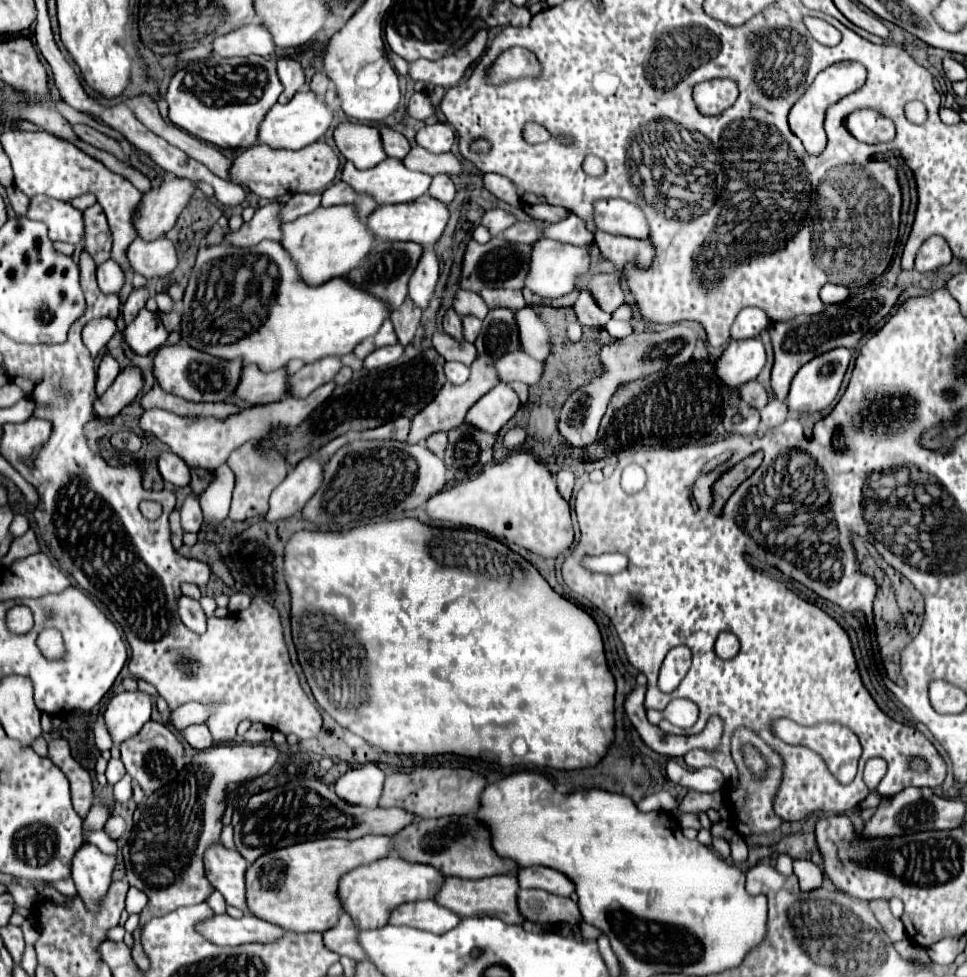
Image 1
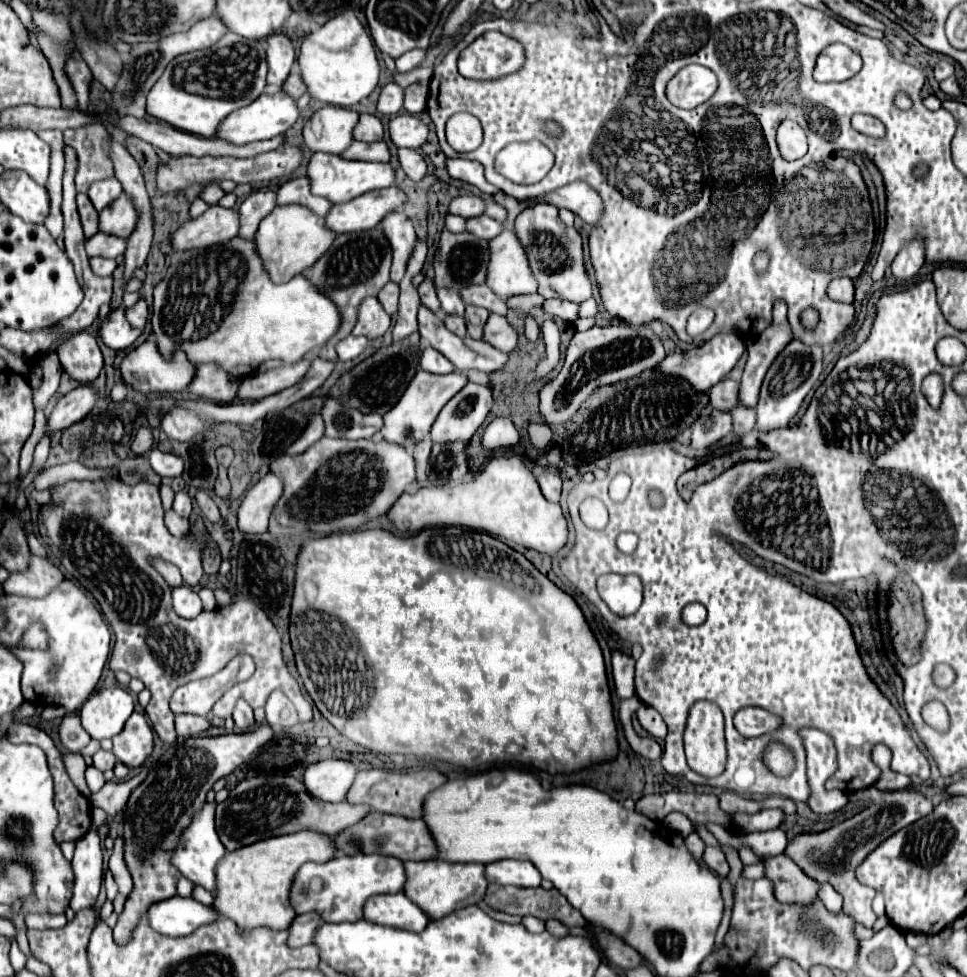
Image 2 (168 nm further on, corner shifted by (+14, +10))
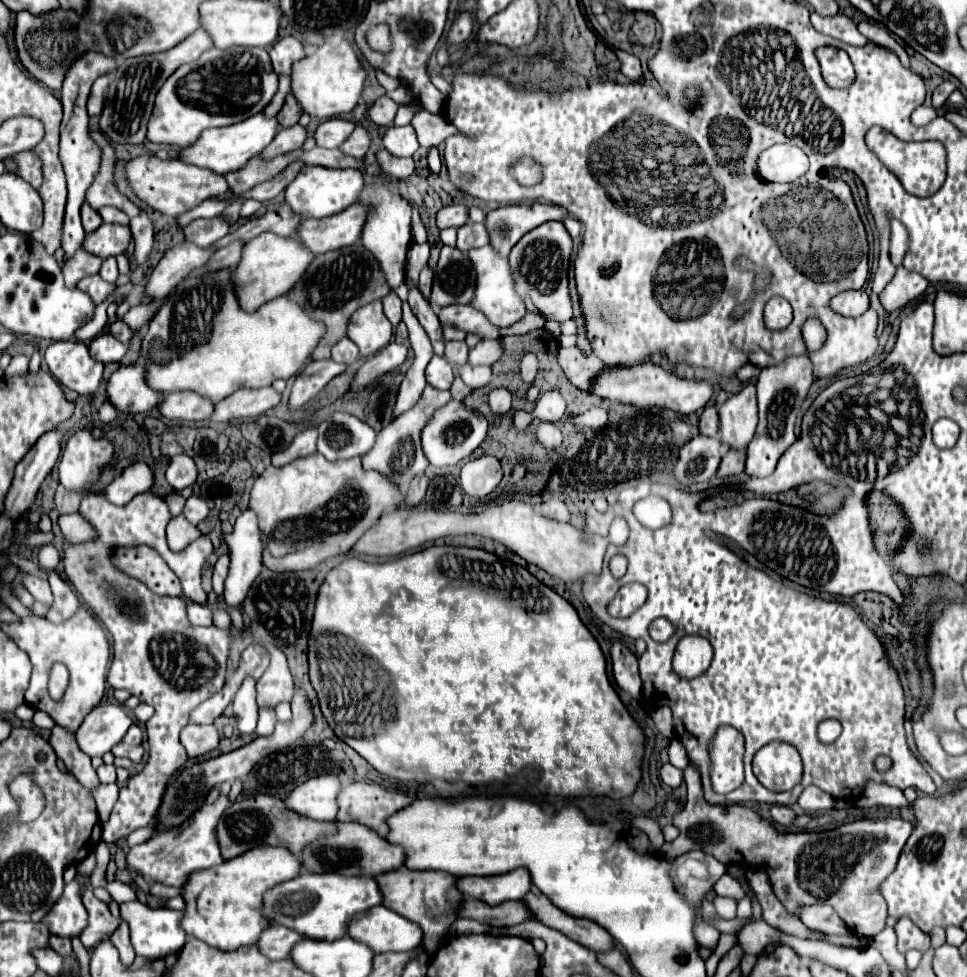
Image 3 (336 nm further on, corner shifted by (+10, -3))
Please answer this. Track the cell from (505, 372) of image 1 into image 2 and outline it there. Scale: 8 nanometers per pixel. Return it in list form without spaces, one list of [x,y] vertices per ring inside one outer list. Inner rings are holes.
[[[419,307],[419,335],[423,339],[425,345],[431,345],[433,349],[437,349],[439,353],[443,353],[445,357],[451,359],[451,363],[457,367],[457,369],[479,369],[479,371],[485,371],[485,373],[493,373],[493,371],[499,371],[505,367],[505,363],[509,361],[509,355],[495,349],[491,343],[487,341],[475,340],[475,339],[463,339],[455,333],[451,333],[445,323],[443,323],[443,317],[441,315],[435,315],[433,311],[429,311],[427,307]]]

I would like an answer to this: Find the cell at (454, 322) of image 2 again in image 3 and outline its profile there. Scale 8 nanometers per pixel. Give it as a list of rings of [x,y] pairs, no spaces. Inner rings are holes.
[[[447,342],[445,344],[445,358],[449,364],[457,364],[463,366],[467,362],[467,344],[465,342]]]

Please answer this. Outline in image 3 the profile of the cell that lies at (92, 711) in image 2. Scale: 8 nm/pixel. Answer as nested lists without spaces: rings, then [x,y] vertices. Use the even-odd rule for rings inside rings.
[[[99,704],[75,732],[77,746],[91,758],[103,756],[121,742],[131,724],[133,718],[121,704]]]

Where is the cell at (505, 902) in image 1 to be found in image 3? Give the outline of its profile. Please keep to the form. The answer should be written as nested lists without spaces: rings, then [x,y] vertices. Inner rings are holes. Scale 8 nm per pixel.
[[[397,868],[391,872],[383,872],[375,878],[379,892],[381,892],[381,904],[403,918],[415,922],[423,934],[425,934],[425,950],[427,952],[437,952],[441,946],[449,926],[457,918],[457,908],[463,896],[455,888],[455,876],[449,876],[447,872],[433,872],[433,870],[409,870],[409,868]]]

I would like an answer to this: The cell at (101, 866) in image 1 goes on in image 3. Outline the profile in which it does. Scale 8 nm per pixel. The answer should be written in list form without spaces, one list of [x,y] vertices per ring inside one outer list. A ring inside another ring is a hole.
[[[89,888],[83,894],[83,906],[89,912],[89,924],[81,934],[81,942],[89,952],[93,952],[97,944],[101,944],[107,936],[111,936],[119,928],[121,920],[111,916],[107,904],[93,896],[93,888]]]

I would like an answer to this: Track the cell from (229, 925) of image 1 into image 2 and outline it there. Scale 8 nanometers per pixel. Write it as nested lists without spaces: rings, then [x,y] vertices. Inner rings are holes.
[[[175,895],[173,899],[165,899],[161,903],[155,903],[153,907],[149,907],[147,911],[149,915],[149,923],[155,931],[163,933],[163,935],[169,935],[169,937],[185,937],[185,935],[191,935],[195,929],[203,927],[203,925],[211,925],[215,921],[221,919],[221,915],[217,913],[215,907],[207,907],[195,899],[185,899],[185,897],[179,897]]]

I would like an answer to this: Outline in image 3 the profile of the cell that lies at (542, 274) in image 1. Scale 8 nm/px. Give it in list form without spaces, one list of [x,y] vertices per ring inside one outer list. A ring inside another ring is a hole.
[[[489,244],[483,248],[471,250],[467,256],[477,274],[475,296],[471,300],[473,308],[483,312],[485,318],[497,328],[505,328],[505,326],[511,326],[517,320],[521,320],[525,316],[525,306],[521,304],[521,298],[517,294],[513,294],[513,278],[509,278],[507,260],[501,260],[501,256],[497,256],[497,252],[493,252],[493,248],[489,248]]]

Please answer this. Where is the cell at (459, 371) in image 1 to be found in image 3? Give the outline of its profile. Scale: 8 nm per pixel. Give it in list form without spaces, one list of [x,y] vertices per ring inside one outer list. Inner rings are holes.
[[[435,354],[427,366],[427,384],[435,386],[439,390],[449,390],[453,384],[453,378],[455,378],[455,372],[453,372],[451,364],[445,358]]]

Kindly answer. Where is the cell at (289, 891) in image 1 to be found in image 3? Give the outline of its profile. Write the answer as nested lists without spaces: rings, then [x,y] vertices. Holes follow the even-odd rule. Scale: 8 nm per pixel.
[[[257,846],[233,860],[219,864],[217,868],[191,872],[183,886],[185,910],[181,928],[187,936],[203,940],[219,950],[237,950],[239,946],[255,944],[259,932],[269,926],[269,922],[261,916],[263,892],[275,884],[291,880],[299,872],[299,858],[277,846]]]

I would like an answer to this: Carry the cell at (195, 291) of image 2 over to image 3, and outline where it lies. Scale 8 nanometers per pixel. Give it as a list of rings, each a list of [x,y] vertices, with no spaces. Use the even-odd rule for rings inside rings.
[[[229,270],[211,272],[201,278],[189,276],[183,280],[165,300],[161,310],[149,322],[149,330],[141,342],[141,354],[145,358],[145,382],[159,394],[169,392],[195,392],[211,402],[221,402],[237,388],[265,388],[277,378],[291,378],[299,374],[311,358],[311,350],[325,334],[325,326],[317,320],[309,320],[297,304],[279,296],[265,302],[257,312],[247,314],[241,310],[233,292]]]

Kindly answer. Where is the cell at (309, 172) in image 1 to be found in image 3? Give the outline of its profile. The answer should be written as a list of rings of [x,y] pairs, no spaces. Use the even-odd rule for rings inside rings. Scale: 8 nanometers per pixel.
[[[141,154],[137,158],[131,158],[125,162],[125,176],[133,190],[133,194],[151,206],[153,210],[167,214],[167,216],[179,216],[191,208],[195,208],[199,202],[213,198],[217,194],[223,194],[229,186],[225,182],[225,176],[213,174],[205,168],[197,168],[191,164],[185,164],[181,160],[159,160],[155,154]]]

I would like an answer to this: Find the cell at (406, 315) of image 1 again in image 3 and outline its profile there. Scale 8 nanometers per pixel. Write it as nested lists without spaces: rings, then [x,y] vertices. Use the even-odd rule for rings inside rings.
[[[389,294],[383,298],[383,312],[389,318],[389,322],[393,326],[397,326],[401,322],[401,298],[397,294]]]

